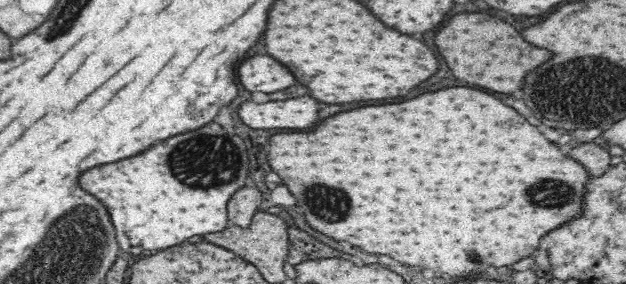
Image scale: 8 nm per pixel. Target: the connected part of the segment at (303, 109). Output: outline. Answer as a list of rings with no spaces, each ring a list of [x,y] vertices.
[[[295,97],[271,103],[245,101],[237,109],[237,115],[253,129],[307,129],[317,121],[319,103],[311,97]]]

